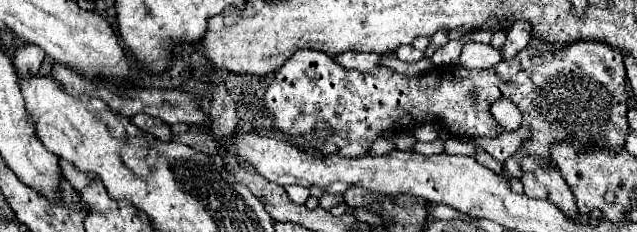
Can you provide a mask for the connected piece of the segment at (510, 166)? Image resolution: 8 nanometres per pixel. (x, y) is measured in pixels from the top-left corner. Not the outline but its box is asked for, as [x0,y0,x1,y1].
[503,151,521,179]

